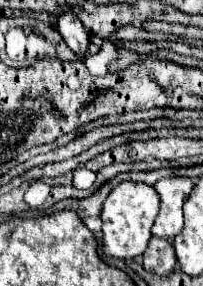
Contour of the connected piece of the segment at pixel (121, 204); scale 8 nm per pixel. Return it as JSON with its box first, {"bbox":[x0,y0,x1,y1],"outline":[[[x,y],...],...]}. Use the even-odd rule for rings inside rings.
{"bbox":[101,181,159,257],"outline":[[[123,181],[111,189],[107,199],[103,201],[101,221],[103,221],[103,253],[109,257],[137,257],[147,249],[147,241],[151,239],[151,225],[159,213],[159,195],[153,187],[135,181]]]}

